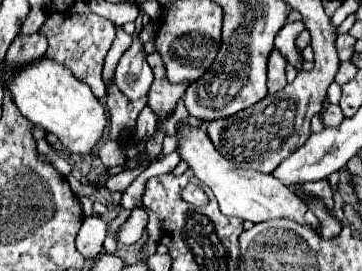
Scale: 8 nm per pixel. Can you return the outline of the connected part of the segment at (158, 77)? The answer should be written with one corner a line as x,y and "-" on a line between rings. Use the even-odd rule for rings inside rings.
158,53
148,55
148,63
154,71
154,83
148,93
148,105
152,107
152,111
156,115
166,115
172,109
176,109
178,99
182,99
182,95
190,83
170,83
166,79
166,65
162,61
162,55
158,55

